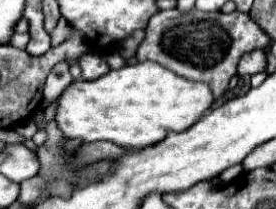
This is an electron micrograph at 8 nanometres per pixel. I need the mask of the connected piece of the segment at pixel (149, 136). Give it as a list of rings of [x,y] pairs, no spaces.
[[[137,63],[125,65],[121,69],[111,69],[107,75],[95,81],[73,81],[57,101],[55,121],[59,129],[69,139],[81,139],[85,143],[91,141],[111,141],[125,149],[143,149],[147,145],[155,145],[167,137],[167,133],[181,133],[189,129],[199,117],[209,111],[213,105],[213,93],[205,83],[189,81],[177,77],[173,71],[157,65],[157,63]]]

